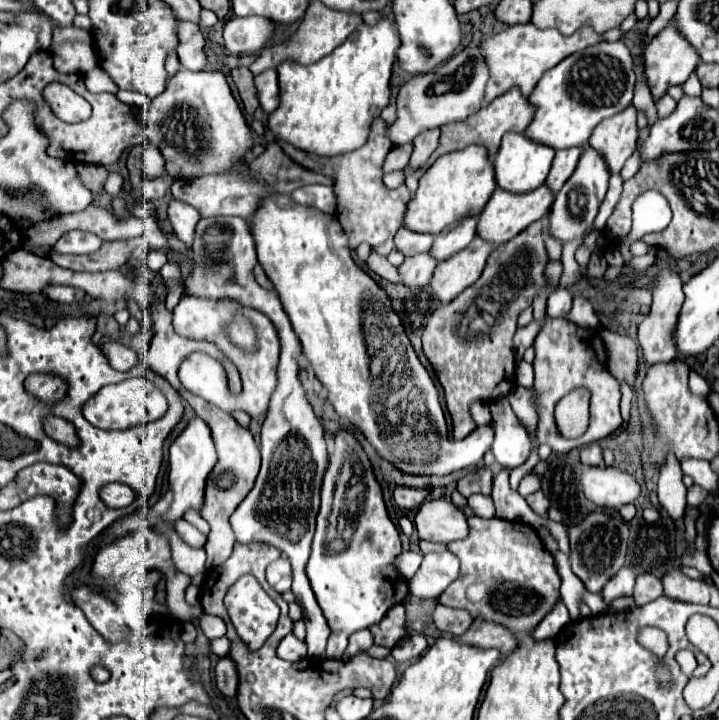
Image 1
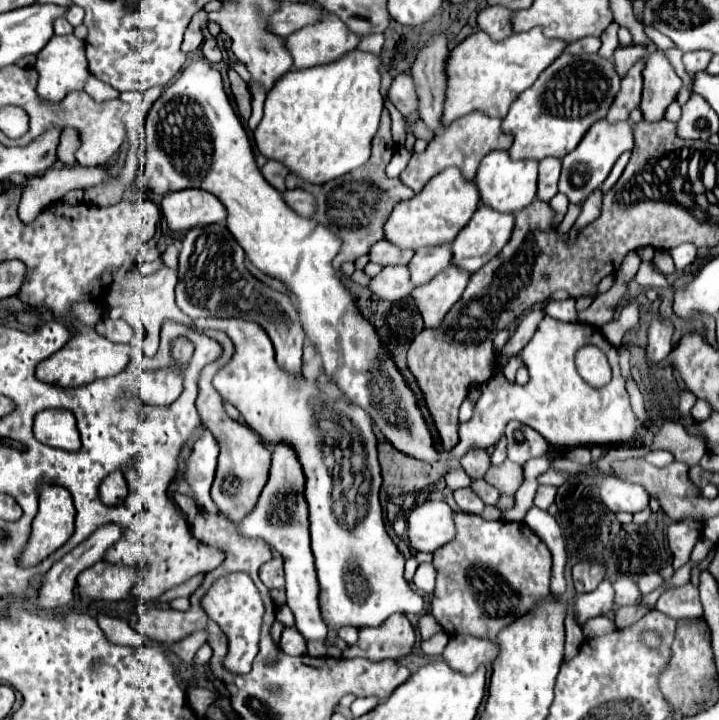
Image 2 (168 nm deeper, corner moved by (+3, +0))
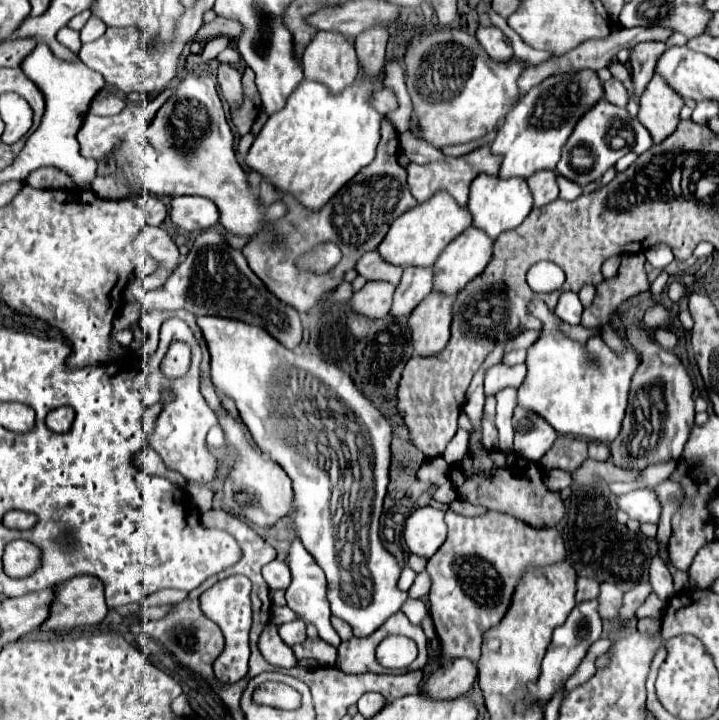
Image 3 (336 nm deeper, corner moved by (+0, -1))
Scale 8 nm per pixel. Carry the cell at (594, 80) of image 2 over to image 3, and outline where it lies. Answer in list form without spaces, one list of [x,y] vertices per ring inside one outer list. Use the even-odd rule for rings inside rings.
[[[571,71],[551,75],[547,81],[535,85],[525,97],[511,109],[503,125],[497,129],[497,137],[491,143],[491,151],[503,157],[501,177],[531,177],[541,169],[555,169],[561,159],[563,145],[567,143],[575,123],[591,111],[605,97],[605,89],[595,71]]]

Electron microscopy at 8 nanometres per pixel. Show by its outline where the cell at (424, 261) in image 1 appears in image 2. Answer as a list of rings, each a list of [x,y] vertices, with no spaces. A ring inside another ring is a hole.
[[[406,266],[382,268],[382,272],[378,276],[374,276],[368,284],[368,290],[386,302],[398,302],[398,300],[410,296],[412,288],[414,286],[408,278]]]

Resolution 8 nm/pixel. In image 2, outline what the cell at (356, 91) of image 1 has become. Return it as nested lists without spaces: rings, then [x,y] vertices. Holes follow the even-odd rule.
[[[360,50],[346,54],[334,64],[316,66],[306,70],[290,70],[280,78],[266,96],[264,118],[254,132],[256,150],[268,158],[284,164],[288,172],[296,174],[308,184],[326,184],[340,178],[368,162],[372,150],[372,138],[376,136],[384,98],[380,94],[380,72],[378,58]]]

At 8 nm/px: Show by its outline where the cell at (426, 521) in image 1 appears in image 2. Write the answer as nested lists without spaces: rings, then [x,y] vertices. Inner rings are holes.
[[[424,502],[408,516],[408,540],[418,552],[434,552],[456,534],[452,508],[446,502]]]

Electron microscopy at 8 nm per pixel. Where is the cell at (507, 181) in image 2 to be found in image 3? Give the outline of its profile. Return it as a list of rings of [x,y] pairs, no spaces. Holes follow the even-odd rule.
[[[483,173],[483,175],[477,175],[477,179],[471,183],[471,195],[469,195],[467,207],[473,215],[473,225],[483,229],[493,239],[497,239],[499,233],[523,223],[523,219],[533,209],[533,197],[527,181],[523,181],[521,177],[501,179],[499,175]]]

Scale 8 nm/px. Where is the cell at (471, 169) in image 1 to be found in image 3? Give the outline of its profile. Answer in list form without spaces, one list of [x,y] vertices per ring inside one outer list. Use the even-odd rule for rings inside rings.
[[[437,191],[431,199],[427,199],[425,203],[419,203],[417,207],[413,207],[411,211],[405,211],[403,215],[399,215],[399,219],[395,219],[395,223],[391,223],[383,243],[377,247],[377,251],[383,255],[383,259],[387,259],[389,263],[395,265],[433,265],[435,259],[443,253],[443,249],[459,235],[467,229],[467,225],[471,225],[471,213],[465,207],[459,207],[459,203],[455,203],[455,199],[451,199],[451,195],[447,195],[447,191]]]

